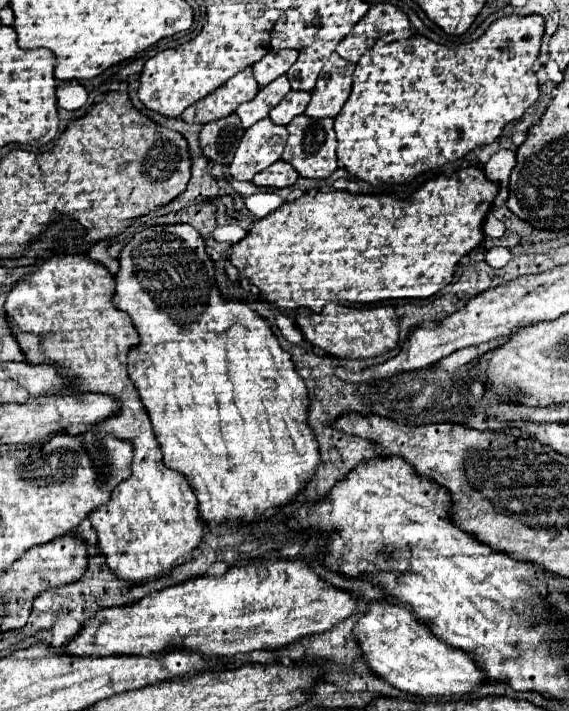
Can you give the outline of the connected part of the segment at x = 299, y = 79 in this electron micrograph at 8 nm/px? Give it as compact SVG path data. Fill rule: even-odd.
M307 46L307 48L299 50L297 62L287 70L287 78L291 82L291 88L311 92L315 88L315 80L321 72L323 64L325 64L325 58L317 56L317 48Z

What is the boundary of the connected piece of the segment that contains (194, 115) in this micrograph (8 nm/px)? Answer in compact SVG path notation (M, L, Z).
M241 70L235 78L227 80L219 90L211 92L203 102L195 102L195 106L189 106L179 118L185 122L197 122L207 124L219 118L225 118L235 112L235 108L243 102L249 102L259 92L259 84L253 78L253 70Z

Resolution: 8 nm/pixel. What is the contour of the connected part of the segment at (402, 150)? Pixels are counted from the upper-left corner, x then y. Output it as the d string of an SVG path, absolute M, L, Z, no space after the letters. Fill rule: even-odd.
M511 14L497 18L481 38L460 44L457 49L415 34L407 40L377 44L367 50L353 72L349 100L335 118L341 166L351 176L371 184L403 184L425 170L463 158L477 146L495 142L503 126L519 120L539 98L533 66L539 56L543 30L545 22L539 14Z

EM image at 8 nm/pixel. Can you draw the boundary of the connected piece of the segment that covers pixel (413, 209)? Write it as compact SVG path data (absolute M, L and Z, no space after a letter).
M467 166L463 170L457 170L455 174L451 176L445 176L445 174L439 174L435 178L431 178L429 182L425 182L421 188L417 188L409 198L397 198L395 194L351 194L351 192L345 192L345 190L329 190L329 192L317 192L315 196L309 196L309 194L303 194L299 200L293 200L293 202L283 202L283 206L279 206L279 210L267 214L267 218L261 218L253 224L253 228L249 230L249 234L237 242L231 250L231 262L233 266L239 270L239 276L245 276L245 278L251 278L253 284L261 290L261 296L267 300L267 302L273 302L277 304L279 308L285 308L285 310L297 310L297 308L309 308L313 312L319 312L323 310L323 306L327 302L333 302L333 300L347 300L347 302L379 302L379 300L395 300L395 298L429 298L433 296L435 292L443 290L451 278L453 278L453 270L455 270L455 264L465 256L469 254L473 248L477 248L483 240L483 222L485 222L485 216L487 212L491 210L493 206L493 200L495 196L499 194L499 182L493 182L485 176L483 168L479 166Z

